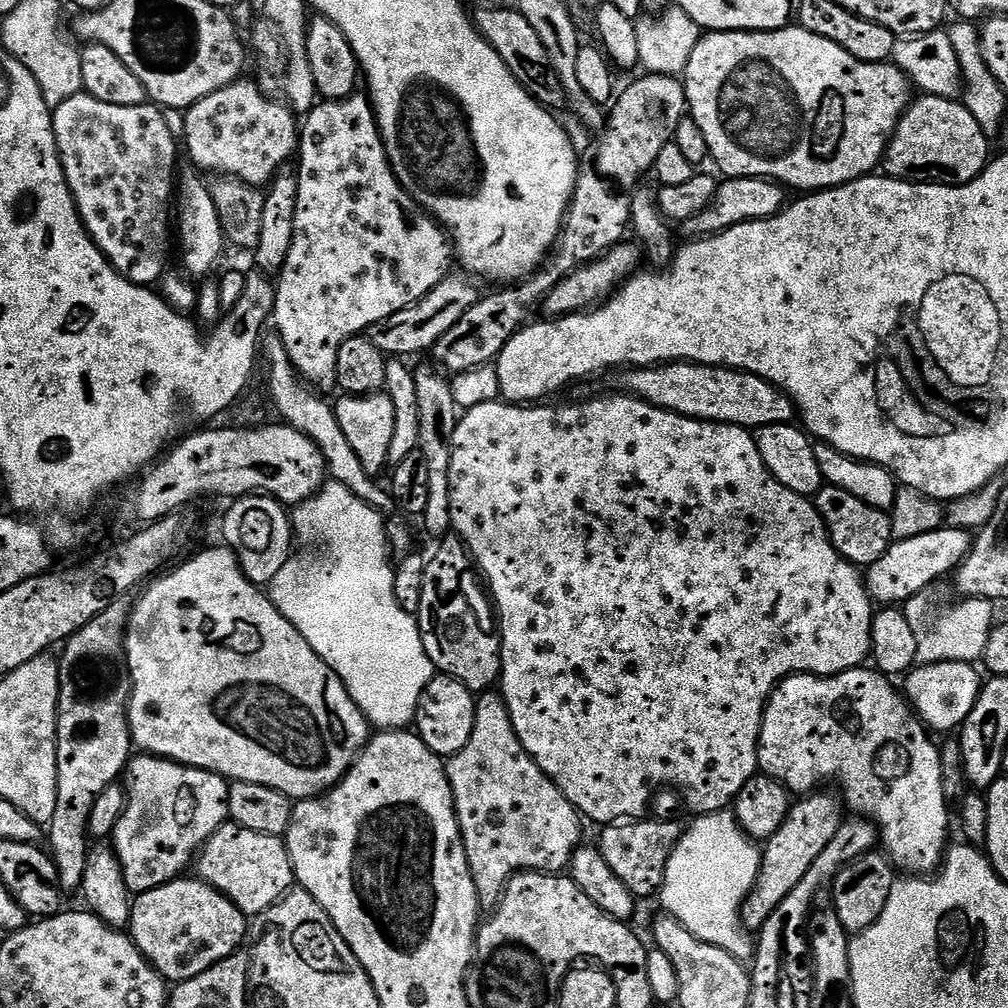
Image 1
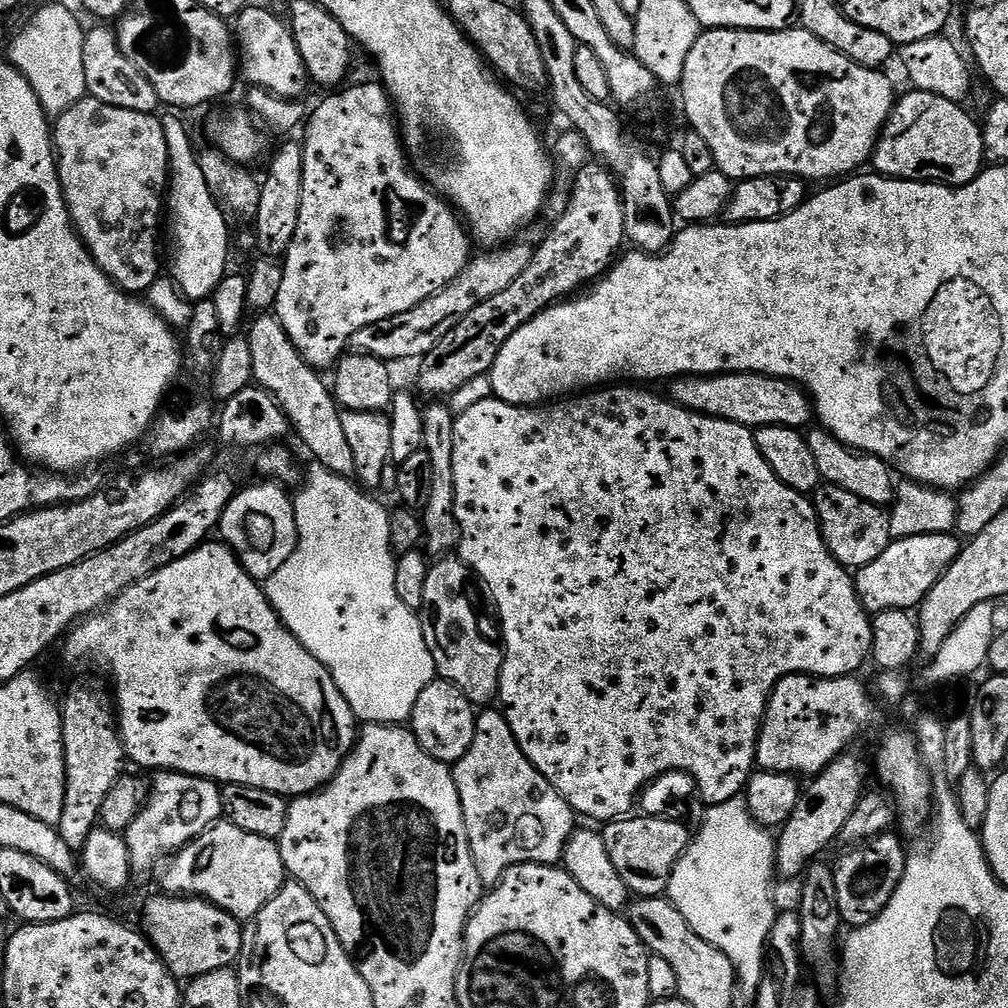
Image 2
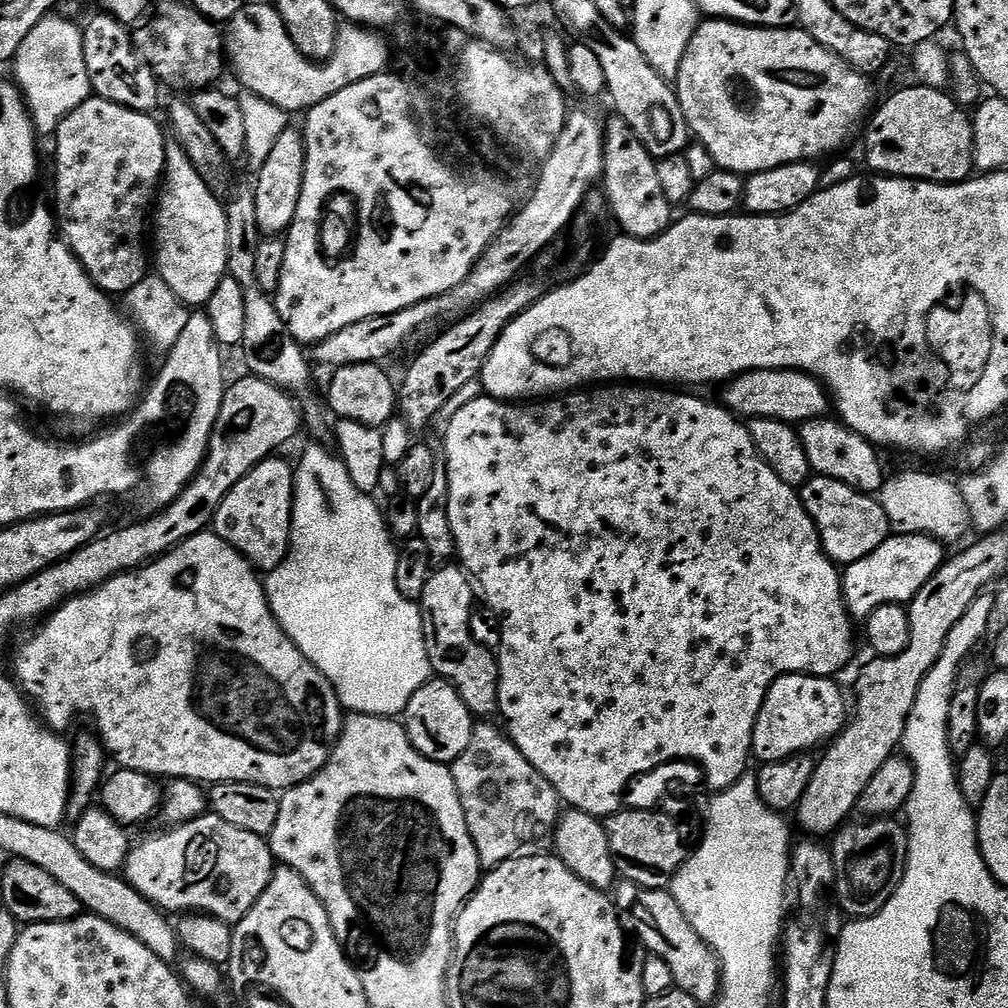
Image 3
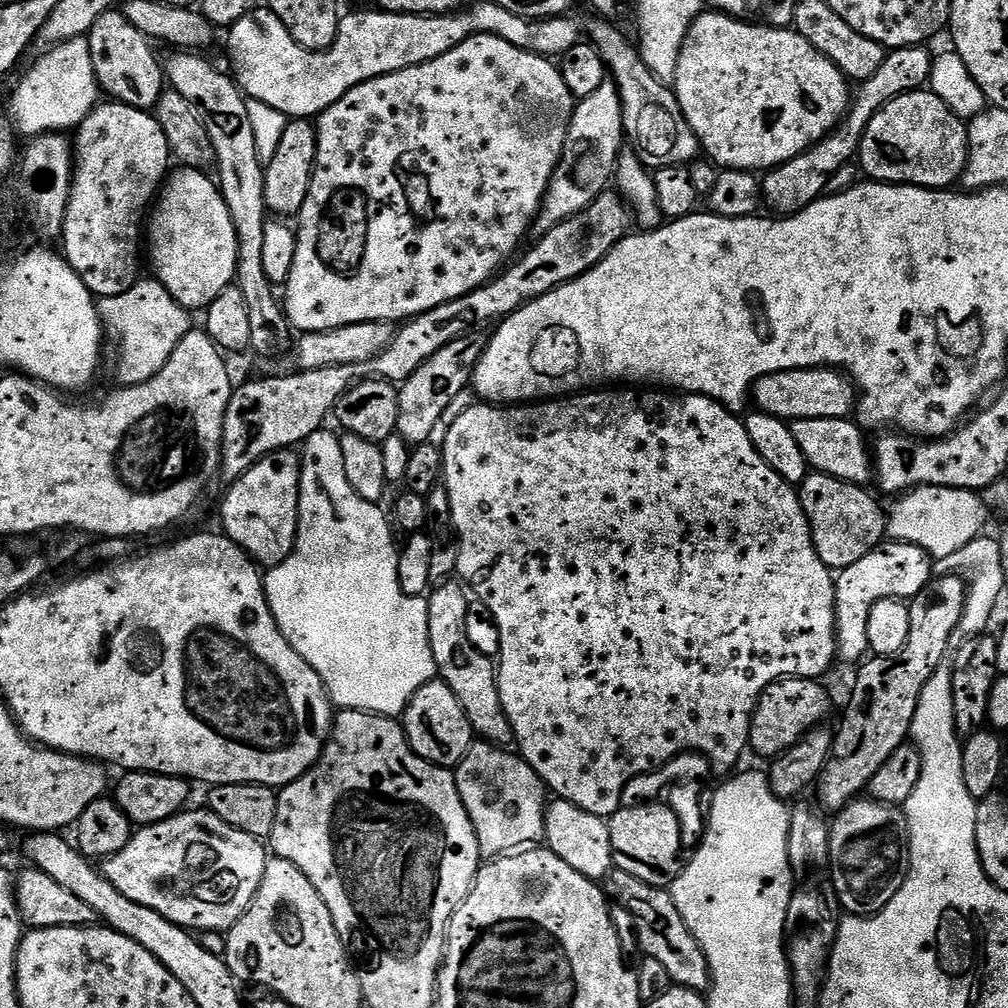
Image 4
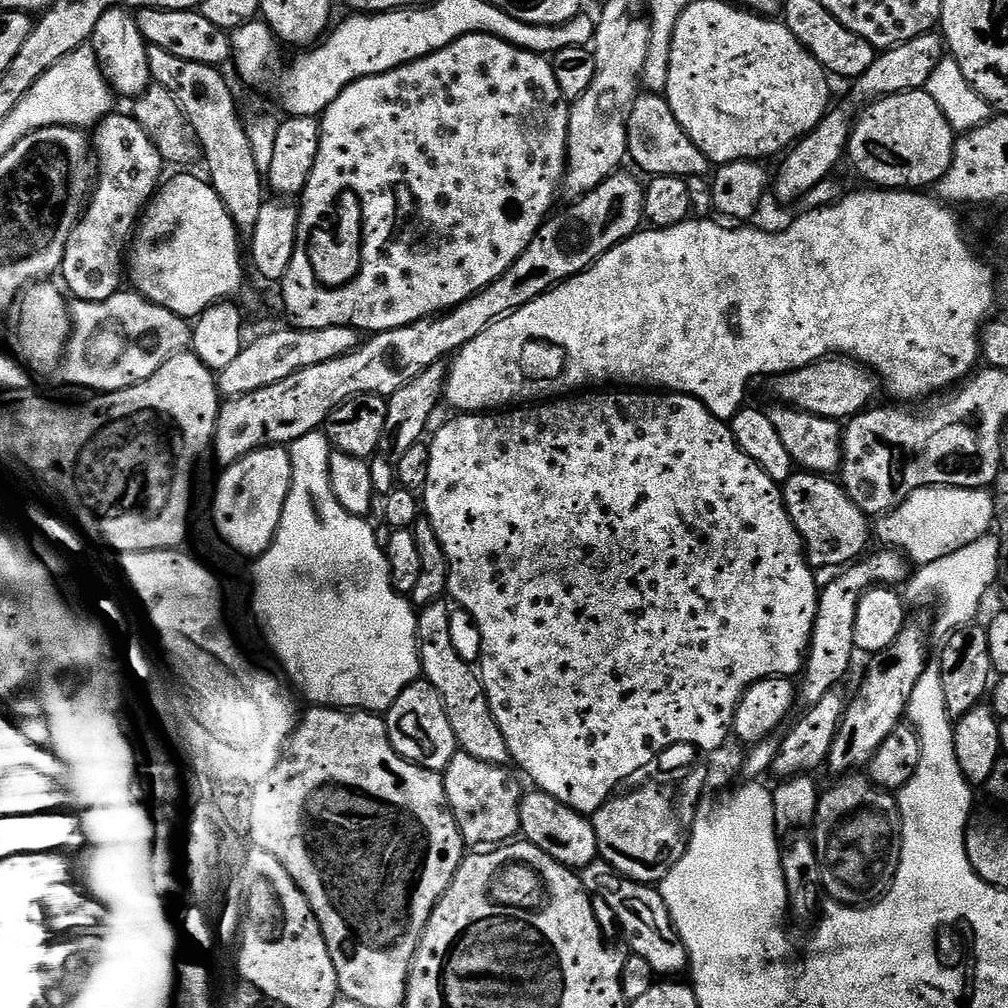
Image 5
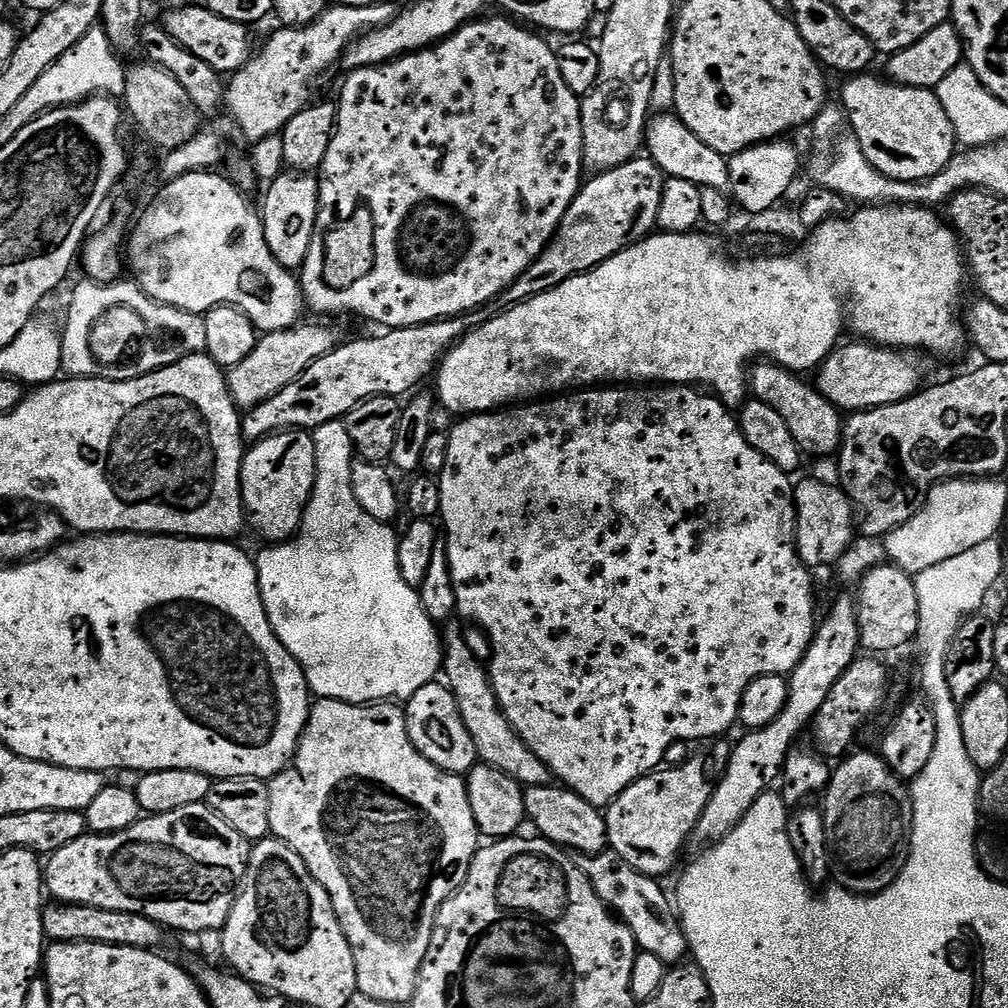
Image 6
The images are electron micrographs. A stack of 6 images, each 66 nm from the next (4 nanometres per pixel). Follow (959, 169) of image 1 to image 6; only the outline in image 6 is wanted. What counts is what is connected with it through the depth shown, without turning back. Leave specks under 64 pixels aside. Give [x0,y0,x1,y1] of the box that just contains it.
[840,74,958,183]

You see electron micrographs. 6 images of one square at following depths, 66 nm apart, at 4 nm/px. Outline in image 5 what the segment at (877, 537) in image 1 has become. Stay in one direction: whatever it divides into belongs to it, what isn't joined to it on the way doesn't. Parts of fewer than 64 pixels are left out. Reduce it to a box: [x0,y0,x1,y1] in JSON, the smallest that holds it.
[783,470,874,570]

